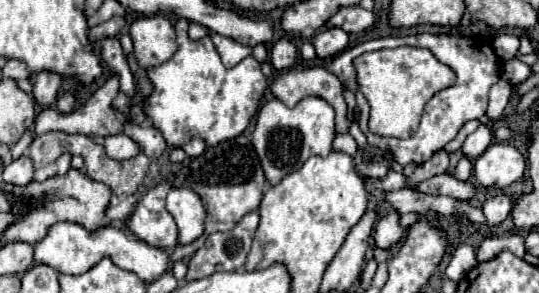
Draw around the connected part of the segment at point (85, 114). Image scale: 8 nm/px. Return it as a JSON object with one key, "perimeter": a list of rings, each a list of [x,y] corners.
{"perimeter":[[[113,74],[91,94],[91,98],[83,104],[83,108],[73,110],[71,114],[61,114],[49,106],[43,108],[41,114],[37,114],[37,118],[35,118],[35,134],[43,134],[43,132],[51,132],[51,130],[61,130],[61,132],[69,132],[69,134],[97,134],[97,136],[119,134],[123,130],[123,124],[127,122],[127,118],[111,106],[117,92],[119,92],[119,78]]]}

